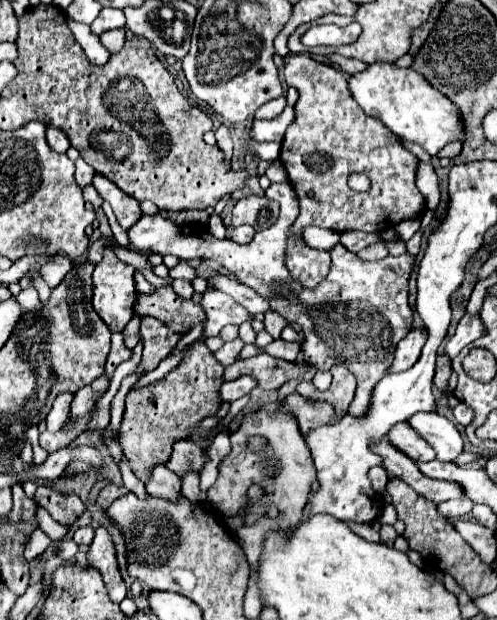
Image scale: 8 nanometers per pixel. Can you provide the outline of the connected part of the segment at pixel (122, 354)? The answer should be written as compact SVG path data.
M113 333L111 343L113 343L113 345L111 345L111 353L109 353L109 357L107 357L107 367L105 367L105 373L107 373L109 377L113 375L113 371L117 369L119 363L123 363L123 361L127 361L127 359L131 357L131 351L125 347L121 333Z

